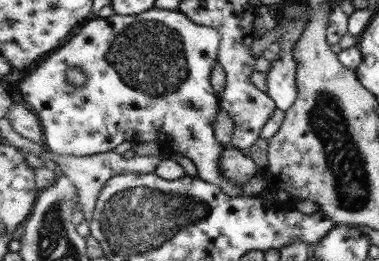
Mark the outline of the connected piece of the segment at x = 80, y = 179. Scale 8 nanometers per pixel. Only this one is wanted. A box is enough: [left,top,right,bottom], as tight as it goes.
[50,151,165,221]

